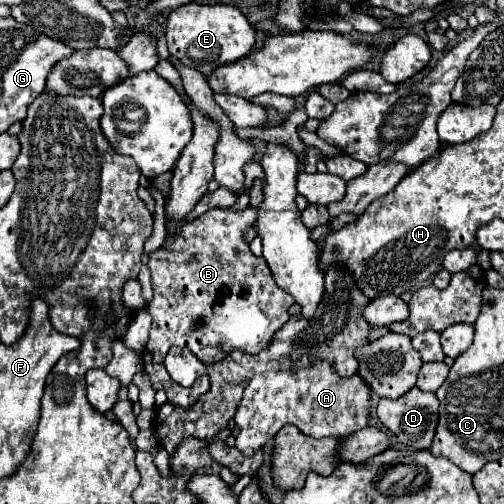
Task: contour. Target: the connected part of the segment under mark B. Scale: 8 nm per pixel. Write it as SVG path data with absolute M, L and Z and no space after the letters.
M213 208L193 222L187 222L181 226L177 236L171 236L165 240L165 244L149 254L149 270L151 270L151 282L153 282L153 300L147 306L147 310L153 316L151 336L143 350L143 370L149 374L151 384L155 390L165 390L171 404L177 406L191 406L199 400L201 394L209 392L209 378L197 378L193 386L183 388L175 384L163 366L163 358L173 346L185 346L193 350L197 358L205 364L213 364L223 360L231 350L243 350L249 354L261 352L273 338L273 334L289 320L289 308L295 304L293 296L289 292L277 288L273 284L273 276L269 272L269 266L263 258L255 258L249 250L249 244L243 240L243 232L253 226L253 220L257 218L255 208L247 208L243 212L231 212L229 208Z

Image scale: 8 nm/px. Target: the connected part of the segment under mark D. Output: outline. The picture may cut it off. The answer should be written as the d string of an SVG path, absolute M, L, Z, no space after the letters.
M415 386L413 390L409 390L399 400L381 398L377 404L377 416L379 416L381 424L397 438L397 442L401 446L407 446L413 450L429 450L431 440L433 440L433 432L437 426L437 408L439 408L437 396L431 392L425 394Z

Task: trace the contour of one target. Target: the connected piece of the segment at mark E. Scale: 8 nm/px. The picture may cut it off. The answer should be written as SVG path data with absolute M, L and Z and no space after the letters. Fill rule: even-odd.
M185 4L167 16L167 46L169 54L177 58L183 66L195 68L203 76L209 76L213 70L217 70L223 64L237 62L245 58L253 44L255 44L255 30L247 22L247 18L235 8L227 4Z

